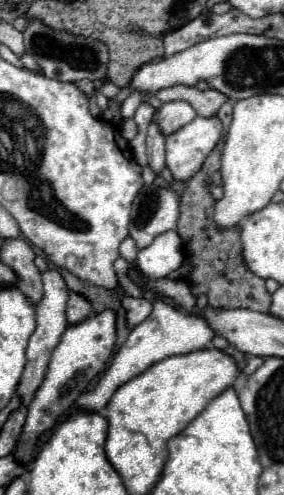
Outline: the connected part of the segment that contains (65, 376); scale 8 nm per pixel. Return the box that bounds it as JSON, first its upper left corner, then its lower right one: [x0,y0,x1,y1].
[15,310,117,466]

